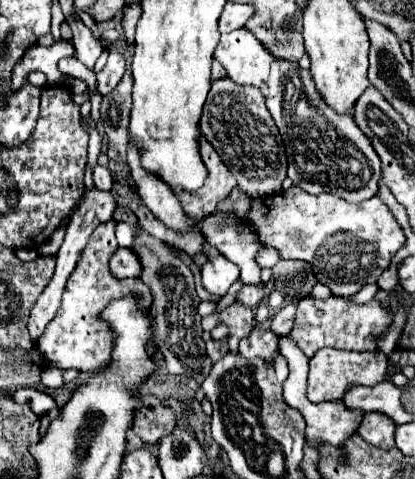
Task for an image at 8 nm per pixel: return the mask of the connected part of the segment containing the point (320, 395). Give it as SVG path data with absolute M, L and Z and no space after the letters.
M321 348L309 364L309 386L307 398L311 402L325 402L325 400L339 400L351 386L375 386L387 378L389 358L383 352L347 352L337 348Z

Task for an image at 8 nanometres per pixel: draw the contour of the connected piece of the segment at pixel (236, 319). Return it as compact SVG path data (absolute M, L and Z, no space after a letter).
M233 302L231 306L227 306L225 310L219 310L207 318L203 318L203 326L205 330L207 328L213 328L217 324L225 324L229 328L229 352L235 354L237 352L237 346L239 342L253 330L255 326L255 312L253 308L245 306L245 304L239 304L239 302Z

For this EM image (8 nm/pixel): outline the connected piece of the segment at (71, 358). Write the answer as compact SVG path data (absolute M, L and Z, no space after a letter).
M115 220L103 222L95 228L79 264L75 266L75 270L71 272L71 276L67 280L67 288L63 292L59 312L47 324L45 332L39 338L39 348L47 356L49 366L57 366L57 368L65 368L65 370L75 368L81 372L105 370L107 364L111 362L111 352L115 346L115 332L111 330L109 322L105 322L101 318L103 308L111 300L123 298L127 294L133 294L145 312L147 312L147 308L151 308L153 296L151 296L149 286L141 278L119 280L109 270L109 260L115 254L115 250L119 248L117 238L115 238L115 228L117 228Z

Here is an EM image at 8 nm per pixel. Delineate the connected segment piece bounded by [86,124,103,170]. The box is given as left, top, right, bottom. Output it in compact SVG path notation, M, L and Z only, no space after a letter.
M86 124L89 132L89 144L88 144L88 156L87 156L87 163L93 170L93 168L97 165L97 158L101 152L102 147L102 137L98 133L96 129L92 129L89 124Z

